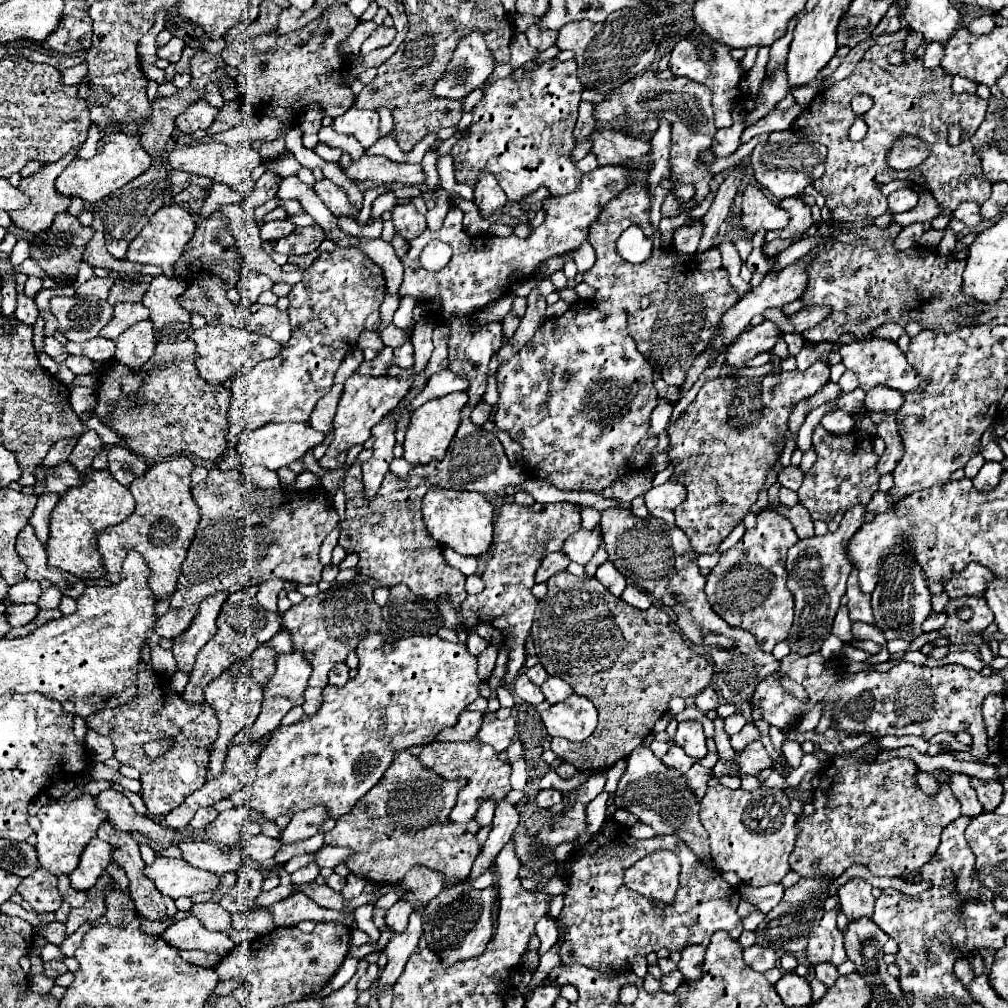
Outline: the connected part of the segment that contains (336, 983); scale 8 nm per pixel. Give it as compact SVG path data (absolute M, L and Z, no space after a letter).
M346 957L344 959L344 965L340 965L340 969L336 971L336 977L332 977L332 981L330 981L330 987L336 991L336 989L340 989L354 973L356 973L356 969L358 969L358 959L354 959L354 957Z

